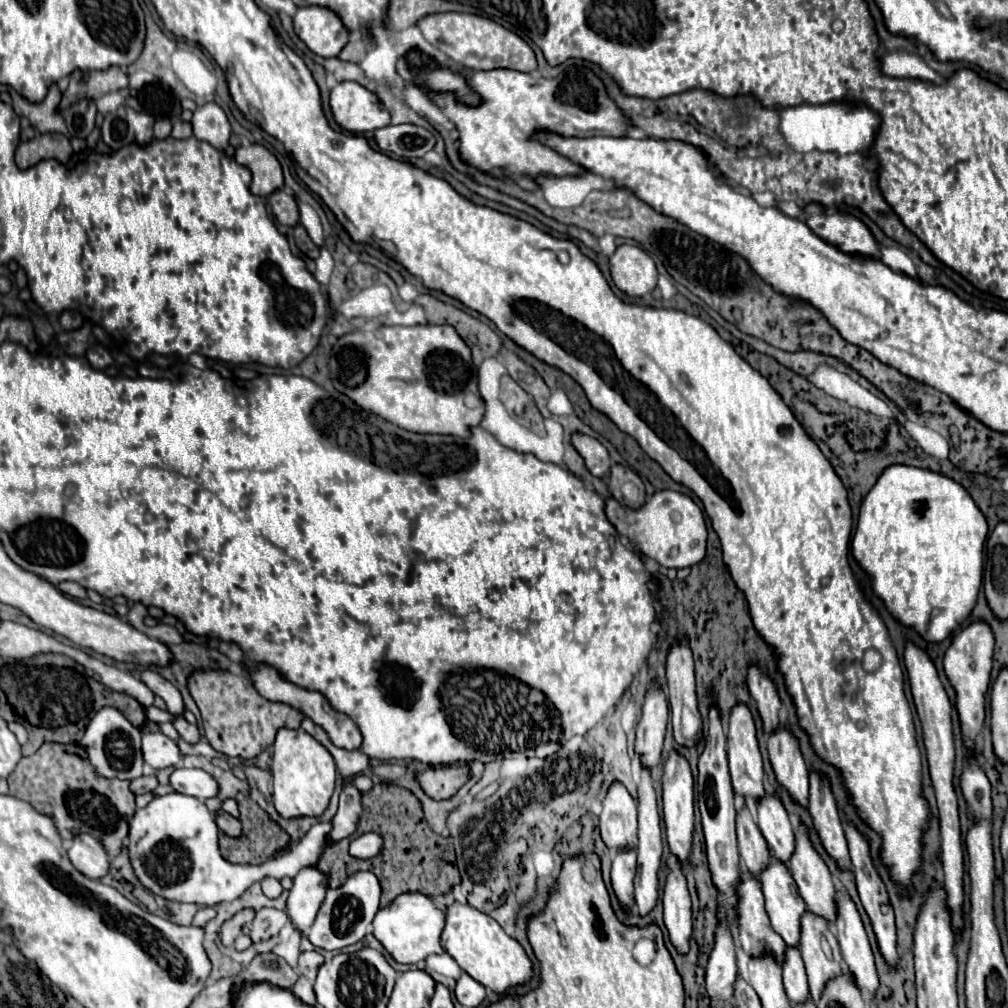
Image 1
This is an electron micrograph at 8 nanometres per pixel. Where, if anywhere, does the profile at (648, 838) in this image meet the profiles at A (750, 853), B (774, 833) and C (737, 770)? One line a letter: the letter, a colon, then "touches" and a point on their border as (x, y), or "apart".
A: apart
B: apart
C: apart

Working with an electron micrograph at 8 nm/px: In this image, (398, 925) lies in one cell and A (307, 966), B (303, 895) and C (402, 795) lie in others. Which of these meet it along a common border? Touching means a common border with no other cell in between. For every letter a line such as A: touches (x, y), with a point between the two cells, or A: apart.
A: apart
B: apart
C: touches (406, 892)

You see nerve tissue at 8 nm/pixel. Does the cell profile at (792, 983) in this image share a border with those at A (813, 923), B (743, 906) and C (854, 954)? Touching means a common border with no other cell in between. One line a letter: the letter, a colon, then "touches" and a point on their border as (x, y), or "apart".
A: touches (805, 971)
B: touches (783, 953)
C: apart

